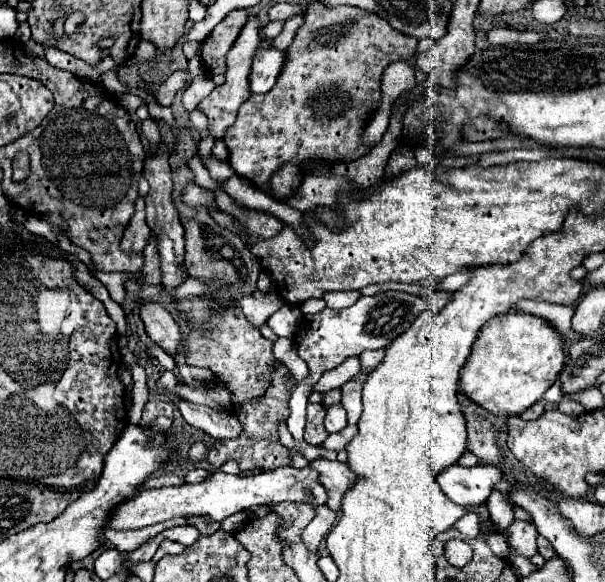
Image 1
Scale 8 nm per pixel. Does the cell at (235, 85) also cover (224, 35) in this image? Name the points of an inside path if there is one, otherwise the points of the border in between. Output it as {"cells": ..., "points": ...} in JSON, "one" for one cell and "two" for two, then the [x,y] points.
{"cells":"two","points":[[224,74],[227,67],[226,55],[232,48],[233,42],[238,38],[249,16]]}

